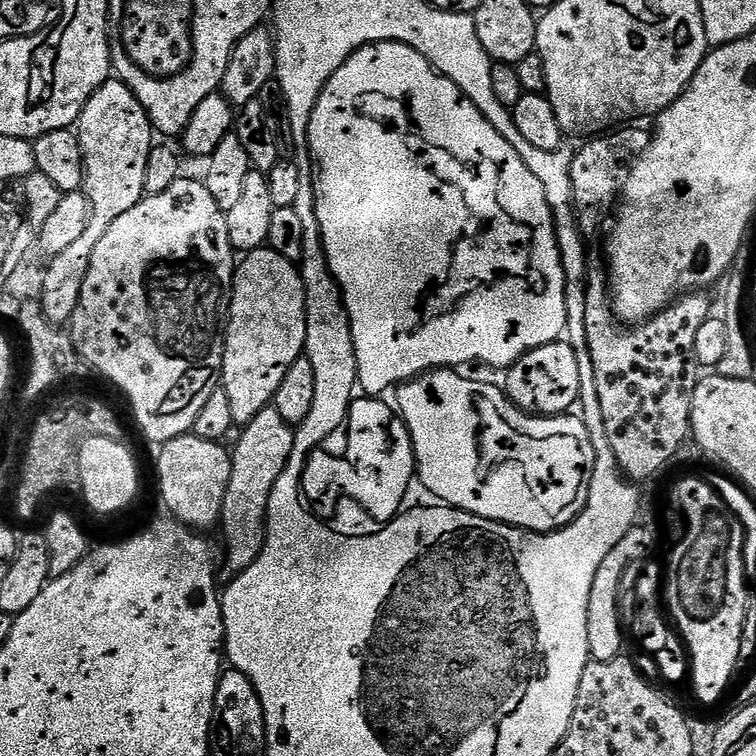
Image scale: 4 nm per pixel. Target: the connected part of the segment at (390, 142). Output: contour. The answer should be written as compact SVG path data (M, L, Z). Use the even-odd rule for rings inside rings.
M381 42L378 44L368 44L364 48L351 56L342 65L335 74L328 79L324 89L320 92L320 97L311 105L312 117L308 120L308 148L312 151L312 156L316 159L316 196L314 195L314 203L316 206L316 217L320 223L320 238L324 241L324 257L328 259L328 265L332 271L332 277L336 279L338 291L344 297L344 309L348 311L348 321L352 327L352 341L354 342L354 350L356 351L356 378L358 388L365 397L380 398L385 394L384 391L395 389L397 386L403 385L405 382L412 382L425 372L433 369L459 369L459 364L485 364L488 368L501 368L507 370L512 365L517 364L527 352L533 352L535 348L541 348L547 344L555 344L565 335L560 329L560 324L567 326L567 310L566 300L560 300L560 284L556 284L556 280L552 280L552 276L556 276L556 268L563 268L564 264L556 264L556 251L560 248L552 248L552 240L557 237L554 232L548 236L548 252L540 252L538 246L538 238L542 238L540 234L540 222L534 218L538 216L536 210L544 210L546 214L540 214L546 218L546 222L556 222L556 214L548 193L548 188L538 181L538 178L528 169L521 155L514 149L512 143L507 142L506 138L499 134L490 122L468 101L464 93L460 91L458 86L454 86L454 82L450 82L444 76L441 76L435 68L429 64L427 58L422 54L418 54L410 46L405 44L394 44L391 42Z

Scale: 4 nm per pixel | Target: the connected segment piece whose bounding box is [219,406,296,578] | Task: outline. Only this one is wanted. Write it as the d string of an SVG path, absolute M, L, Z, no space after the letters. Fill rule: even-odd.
M275 406L263 408L261 412L243 425L240 441L231 449L232 469L230 470L230 486L226 486L224 508L220 512L219 523L224 524L224 540L228 549L224 552L222 572L228 578L242 575L262 554L264 537L268 526L268 503L270 494L282 474L286 470L286 462L294 450L296 433L293 425L278 414Z

